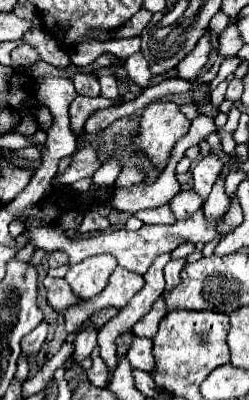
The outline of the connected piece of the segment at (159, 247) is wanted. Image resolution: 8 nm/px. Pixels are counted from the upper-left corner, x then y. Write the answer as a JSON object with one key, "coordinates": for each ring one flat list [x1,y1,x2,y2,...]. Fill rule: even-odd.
{"coordinates":[[198,211,198,213,194,213,192,217,188,217,188,219,184,219,184,221,178,221,178,223,174,223,174,225,142,225,138,231,118,229,118,231,112,231,112,233,110,233,110,231,104,231,104,233,90,235,90,237,82,237,82,239,70,239,70,237,66,237,64,231,62,231,60,227,56,227,56,225,30,229,28,233,30,233,30,237,32,237,32,243,34,243,38,249,44,249,46,253,56,251,56,249,66,251,68,257,70,257,70,265,74,265,74,263,78,263,78,261,84,261,84,259,88,259,88,257,100,255,100,253,110,253,110,255,116,257,116,261,118,261,120,267,124,267,124,269,128,269,128,271,134,271,134,273,138,273,138,275,144,275,144,273,148,271,148,267,152,265,152,261,154,261,158,255,168,253,168,251,174,251,180,243,184,243,184,241,192,241,192,243,200,243,200,241,202,241,202,243,208,243,210,239,214,239,214,235,216,235,214,229,216,229,216,223,218,223,218,221,220,221,220,219,208,221,208,219,204,217,204,211]]}

